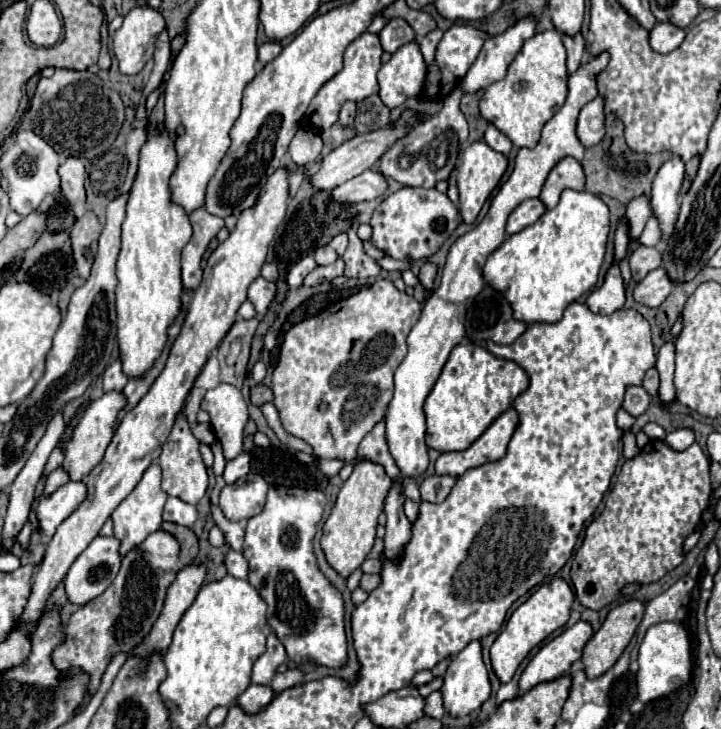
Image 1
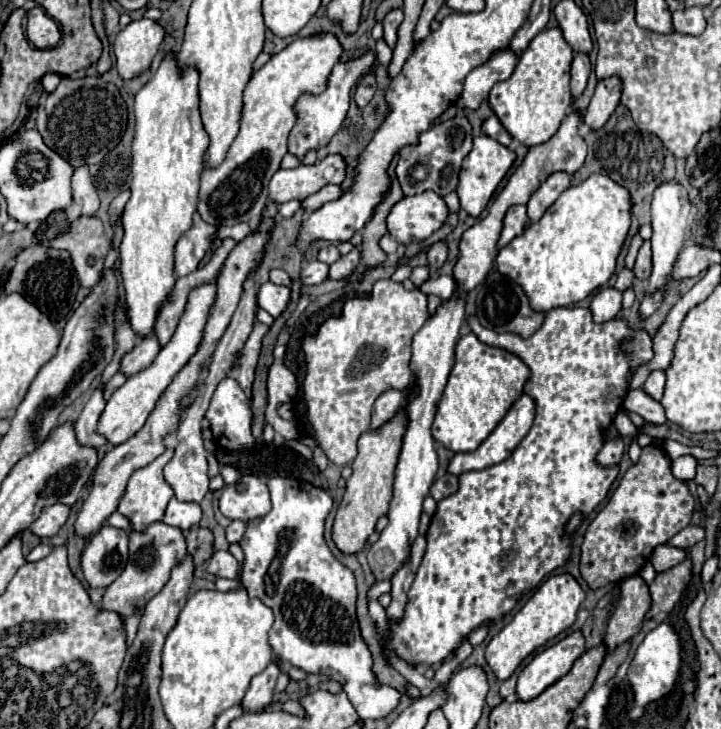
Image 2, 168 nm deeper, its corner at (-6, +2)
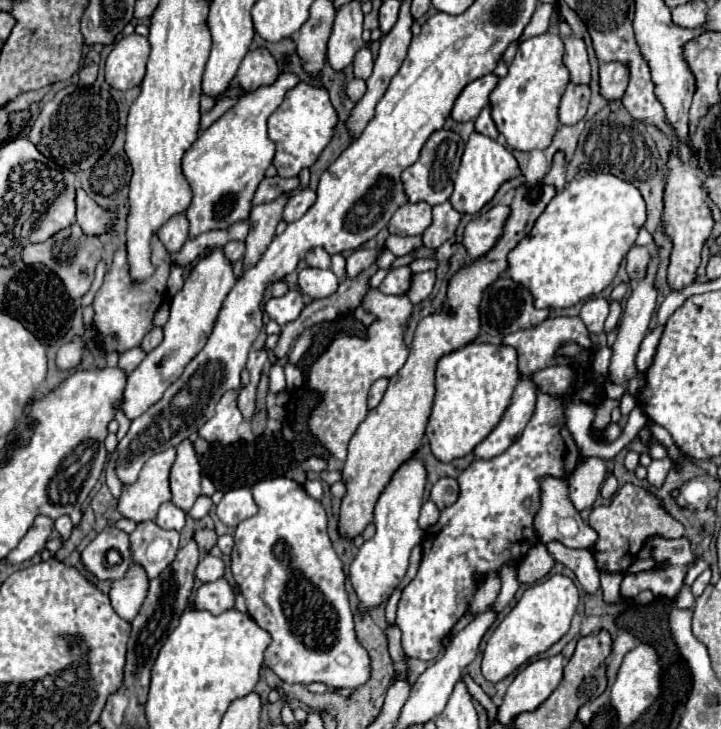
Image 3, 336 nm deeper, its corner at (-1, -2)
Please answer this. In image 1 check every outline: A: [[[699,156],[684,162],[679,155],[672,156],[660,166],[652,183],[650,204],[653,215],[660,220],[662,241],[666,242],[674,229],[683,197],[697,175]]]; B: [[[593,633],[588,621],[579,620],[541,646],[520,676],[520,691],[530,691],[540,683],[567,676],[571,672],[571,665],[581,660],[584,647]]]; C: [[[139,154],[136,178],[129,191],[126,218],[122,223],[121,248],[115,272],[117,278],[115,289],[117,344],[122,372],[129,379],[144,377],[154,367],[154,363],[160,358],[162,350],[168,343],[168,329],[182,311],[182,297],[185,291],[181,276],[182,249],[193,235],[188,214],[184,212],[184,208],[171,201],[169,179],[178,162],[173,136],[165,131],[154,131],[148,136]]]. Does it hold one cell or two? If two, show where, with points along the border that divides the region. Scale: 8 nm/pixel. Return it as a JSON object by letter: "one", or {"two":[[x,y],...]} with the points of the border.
{"A":{"two":[[685,162],[684,175],[679,191],[680,196]]},"B":"one","C":"one"}

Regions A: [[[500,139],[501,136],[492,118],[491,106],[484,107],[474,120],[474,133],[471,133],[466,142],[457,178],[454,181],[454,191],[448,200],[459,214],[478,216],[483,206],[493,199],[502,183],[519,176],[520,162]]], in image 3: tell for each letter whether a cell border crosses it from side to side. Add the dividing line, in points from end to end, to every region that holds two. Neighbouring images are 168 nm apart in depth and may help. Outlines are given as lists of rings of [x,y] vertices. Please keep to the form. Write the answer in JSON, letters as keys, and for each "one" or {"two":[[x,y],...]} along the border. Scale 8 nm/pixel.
{"A":{"two":[[474,132],[480,132],[499,139]]}}

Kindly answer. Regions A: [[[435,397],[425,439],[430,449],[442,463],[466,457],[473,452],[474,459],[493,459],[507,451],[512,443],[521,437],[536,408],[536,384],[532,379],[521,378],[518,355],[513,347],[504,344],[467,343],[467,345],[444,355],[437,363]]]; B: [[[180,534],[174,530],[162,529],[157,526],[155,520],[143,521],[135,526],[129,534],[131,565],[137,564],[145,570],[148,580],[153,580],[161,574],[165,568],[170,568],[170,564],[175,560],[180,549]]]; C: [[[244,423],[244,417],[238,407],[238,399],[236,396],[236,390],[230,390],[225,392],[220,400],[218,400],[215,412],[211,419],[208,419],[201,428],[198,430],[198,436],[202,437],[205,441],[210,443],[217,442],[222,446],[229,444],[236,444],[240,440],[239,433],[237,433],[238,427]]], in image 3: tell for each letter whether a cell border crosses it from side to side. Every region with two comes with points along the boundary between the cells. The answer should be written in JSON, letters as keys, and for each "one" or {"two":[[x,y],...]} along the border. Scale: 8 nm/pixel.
{"A":{"two":[[521,378],[516,384],[509,404],[502,416],[472,451]]},"B":"one","C":"one"}

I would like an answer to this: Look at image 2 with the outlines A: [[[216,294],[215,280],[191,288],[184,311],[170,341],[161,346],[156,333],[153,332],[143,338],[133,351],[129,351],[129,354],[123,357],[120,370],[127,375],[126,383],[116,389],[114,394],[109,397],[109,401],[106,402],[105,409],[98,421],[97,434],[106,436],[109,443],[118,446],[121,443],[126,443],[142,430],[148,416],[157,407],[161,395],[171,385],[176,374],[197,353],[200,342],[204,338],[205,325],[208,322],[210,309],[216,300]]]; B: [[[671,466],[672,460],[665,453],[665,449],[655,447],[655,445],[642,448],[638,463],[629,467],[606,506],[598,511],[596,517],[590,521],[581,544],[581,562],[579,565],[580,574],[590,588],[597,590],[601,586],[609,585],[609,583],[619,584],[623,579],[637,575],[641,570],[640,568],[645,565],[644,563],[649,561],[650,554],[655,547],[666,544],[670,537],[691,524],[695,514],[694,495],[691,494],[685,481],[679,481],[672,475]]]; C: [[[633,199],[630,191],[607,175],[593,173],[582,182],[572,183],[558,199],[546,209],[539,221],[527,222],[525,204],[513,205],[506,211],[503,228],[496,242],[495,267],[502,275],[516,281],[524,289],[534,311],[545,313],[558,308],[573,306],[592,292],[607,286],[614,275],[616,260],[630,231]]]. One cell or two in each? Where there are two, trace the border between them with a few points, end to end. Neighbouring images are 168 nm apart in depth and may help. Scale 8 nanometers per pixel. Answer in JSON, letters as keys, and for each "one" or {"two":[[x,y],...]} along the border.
{"A":{"two":[[161,346],[157,354],[146,366],[127,377]]},"B":"one","C":{"two":[[528,223],[518,236],[512,238],[497,252]]}}

